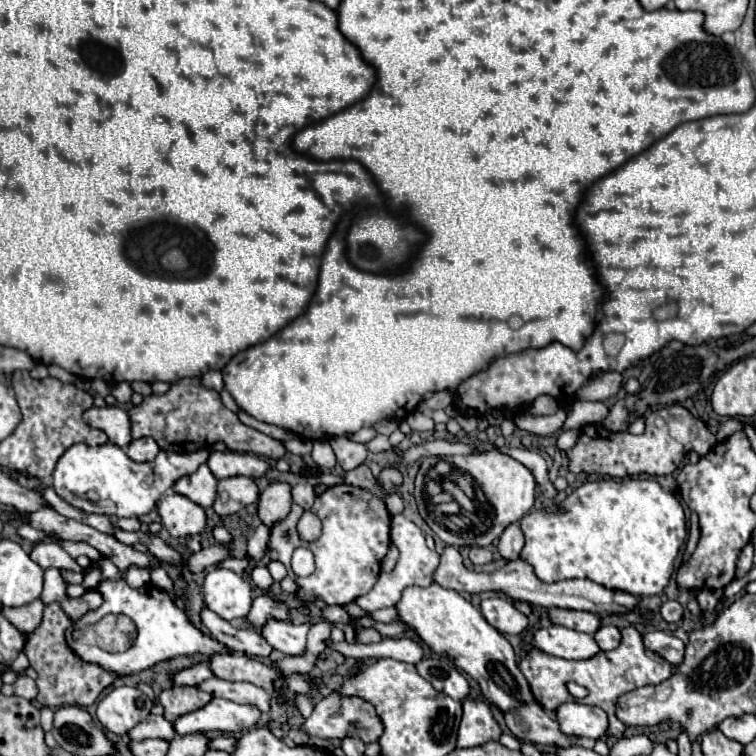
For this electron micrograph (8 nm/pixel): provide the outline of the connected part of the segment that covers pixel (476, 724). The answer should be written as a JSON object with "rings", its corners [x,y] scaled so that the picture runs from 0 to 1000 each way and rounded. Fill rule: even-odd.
{"rings":[[[612,926],[612,950],[604,968],[604,989],[626,989],[649,979],[660,979],[663,963],[649,937],[639,926]]]}

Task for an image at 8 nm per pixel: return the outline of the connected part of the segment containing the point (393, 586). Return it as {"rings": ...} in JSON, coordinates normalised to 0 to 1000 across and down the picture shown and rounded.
{"rings":[[[533,680],[520,683],[520,690],[517,690],[517,717],[528,725],[530,738],[528,738],[528,743],[525,743],[525,749],[522,749],[520,757],[504,757],[501,765],[499,765],[499,772],[485,786],[480,786],[480,788],[475,788],[470,794],[470,799],[478,807],[483,807],[483,812],[491,812],[493,807],[501,807],[501,804],[522,802],[530,794],[530,786],[533,786],[533,780],[538,775],[565,778],[573,770],[573,757],[581,749],[581,733],[570,730],[565,725],[560,704],[544,688],[538,688]]]}

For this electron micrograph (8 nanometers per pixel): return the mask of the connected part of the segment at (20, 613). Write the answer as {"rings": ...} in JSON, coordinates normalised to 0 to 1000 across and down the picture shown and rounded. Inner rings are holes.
{"rings":[[[46,794],[41,796],[41,802],[33,802],[33,804],[4,804],[4,815],[28,836],[44,836],[54,817],[57,817],[57,804],[60,799],[54,794]]]}

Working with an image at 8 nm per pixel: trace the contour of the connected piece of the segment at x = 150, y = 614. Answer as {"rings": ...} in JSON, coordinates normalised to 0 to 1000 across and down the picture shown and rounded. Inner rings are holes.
{"rings":[[[136,767],[128,775],[128,780],[136,786],[136,802],[131,807],[123,807],[120,812],[112,812],[104,823],[97,823],[94,833],[89,833],[91,854],[112,876],[131,878],[139,886],[155,889],[160,894],[171,894],[171,892],[181,892],[187,886],[194,886],[208,876],[216,876],[216,873],[224,873],[224,870],[231,870],[231,868],[247,868],[247,865],[253,865],[253,860],[258,860],[263,865],[306,865],[306,860],[300,854],[295,854],[282,841],[258,831],[255,823],[250,820],[250,812],[229,796],[224,783],[210,780],[202,772],[194,772],[189,778],[173,778],[165,767],[155,767],[155,770]],[[142,812],[165,812],[179,823],[181,844],[179,844],[179,849],[171,860],[147,865],[147,862],[134,860],[128,852],[115,852],[115,847],[110,847],[110,852],[107,852],[107,839],[102,841],[102,831],[104,833],[120,831],[123,825],[128,825]]]}

